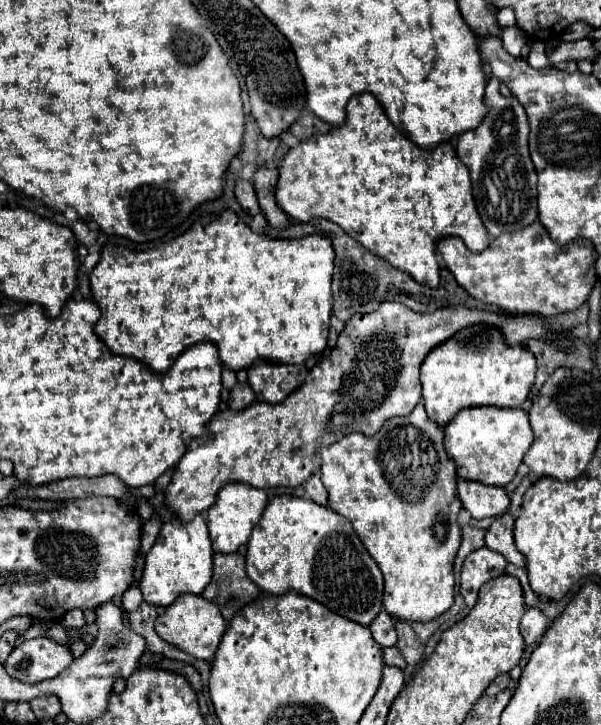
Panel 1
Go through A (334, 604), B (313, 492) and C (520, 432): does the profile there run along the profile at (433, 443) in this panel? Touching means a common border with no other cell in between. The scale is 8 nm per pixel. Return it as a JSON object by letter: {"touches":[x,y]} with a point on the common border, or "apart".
{"A":{"touches":[364,547]},"B":{"touches":[324,487]},"C":{"touches":[448,454]}}

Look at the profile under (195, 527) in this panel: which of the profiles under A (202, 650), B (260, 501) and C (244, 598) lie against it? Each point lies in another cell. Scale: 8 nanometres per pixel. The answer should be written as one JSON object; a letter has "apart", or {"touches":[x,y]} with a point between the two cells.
{"A":{"touches":[180,596]},"B":{"touches":[208,533]},"C":{"touches":[211,575]}}

